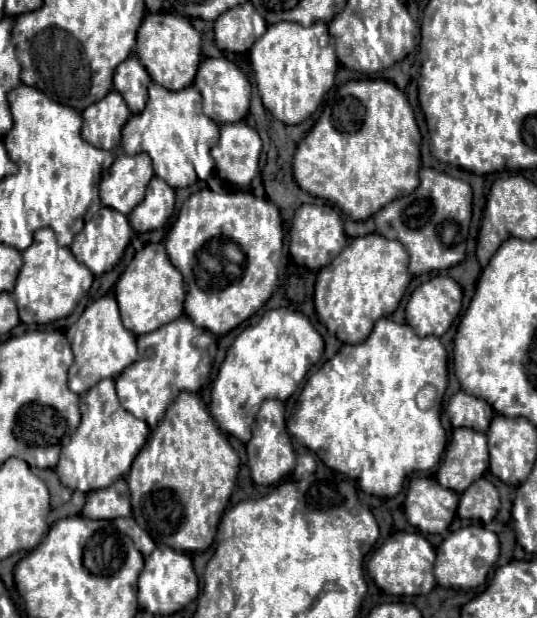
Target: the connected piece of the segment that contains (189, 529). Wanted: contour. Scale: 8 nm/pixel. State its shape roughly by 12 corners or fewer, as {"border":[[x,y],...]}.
{"border":[[181,391],[127,477],[155,543],[205,551],[239,457]]}

